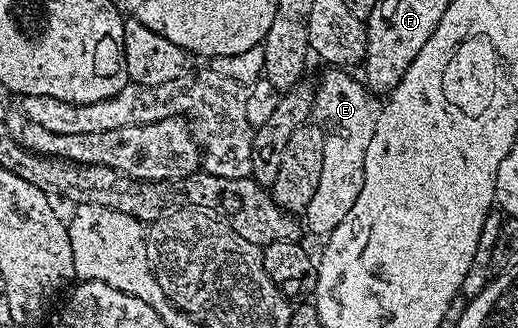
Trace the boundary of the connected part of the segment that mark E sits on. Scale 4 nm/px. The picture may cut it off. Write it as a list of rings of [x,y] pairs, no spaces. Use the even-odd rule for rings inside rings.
[[[329,67],[316,86],[313,112],[316,124],[325,136],[323,147],[323,171],[320,172],[319,187],[315,197],[303,214],[304,224],[313,233],[328,235],[332,229],[343,223],[347,211],[355,207],[359,191],[365,182],[365,160],[371,144],[371,135],[377,130],[379,101],[360,80],[352,77],[352,72],[341,67]]]

